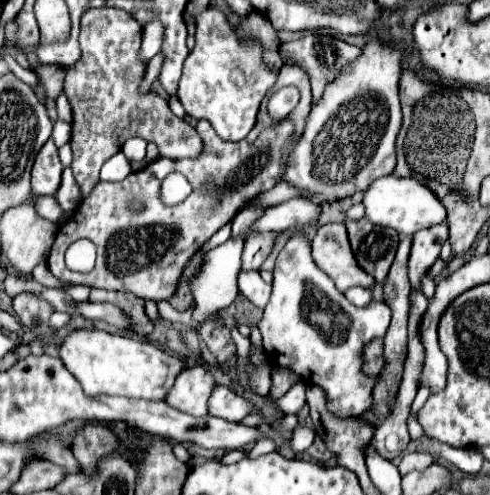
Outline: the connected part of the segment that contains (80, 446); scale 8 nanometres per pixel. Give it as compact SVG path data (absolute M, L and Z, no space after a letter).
M86 425L72 441L72 453L86 473L94 473L98 459L106 453L114 453L116 447L118 437L104 425Z

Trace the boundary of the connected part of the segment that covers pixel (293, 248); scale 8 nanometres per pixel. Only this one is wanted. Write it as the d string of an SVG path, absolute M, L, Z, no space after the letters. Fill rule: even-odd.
M296 233L286 247L280 251L274 269L274 287L270 301L264 309L264 317L258 323L262 333L262 345L268 357L274 359L274 365L290 367L294 373L304 377L308 383L314 383L324 389L328 407L338 417L362 415L374 407L374 387L378 383L378 375L366 375L362 371L362 349L366 343L374 339L384 339L390 327L390 307L384 301L372 301L368 307L354 307L334 285L334 281L316 267L310 255L310 241L304 233Z

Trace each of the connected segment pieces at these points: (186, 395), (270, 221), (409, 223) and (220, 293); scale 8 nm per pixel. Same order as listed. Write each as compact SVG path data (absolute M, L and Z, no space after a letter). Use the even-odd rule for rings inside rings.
M188 367L176 377L170 395L166 395L166 403L182 413L204 417L208 415L208 399L216 385L216 379L206 367Z
M290 199L276 207L268 207L266 213L256 221L258 231L286 231L292 227L304 227L322 215L322 207L308 199Z
M396 175L382 177L382 179L374 181L374 185L370 185L370 189L366 189L362 203L366 207L366 217L370 221L374 221L374 225L390 227L402 235L414 235L420 229L440 225L448 217L446 207L434 195L434 191L426 183L422 183L414 177L396 177Z
M236 237L236 239L228 239L224 245L208 251L204 255L202 265L196 269L196 273L190 279L190 289L192 289L192 295L196 299L200 319L208 317L214 311L220 311L220 309L228 307L236 299L236 295L238 295L236 277L240 273L240 269L238 269L240 253L242 253L242 237Z

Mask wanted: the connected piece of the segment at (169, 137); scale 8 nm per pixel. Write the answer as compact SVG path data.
M116 7L88 9L82 15L78 41L82 57L74 65L66 67L64 95L72 107L72 171L80 187L80 199L72 211L64 213L58 225L70 221L78 205L90 197L100 181L100 167L122 149L126 139L142 137L156 143L160 157L168 159L194 159L204 149L204 141L196 129L176 117L166 99L158 97L154 91L140 95L140 83L144 81L148 63L138 57L142 45L142 25L138 25L130 13Z

